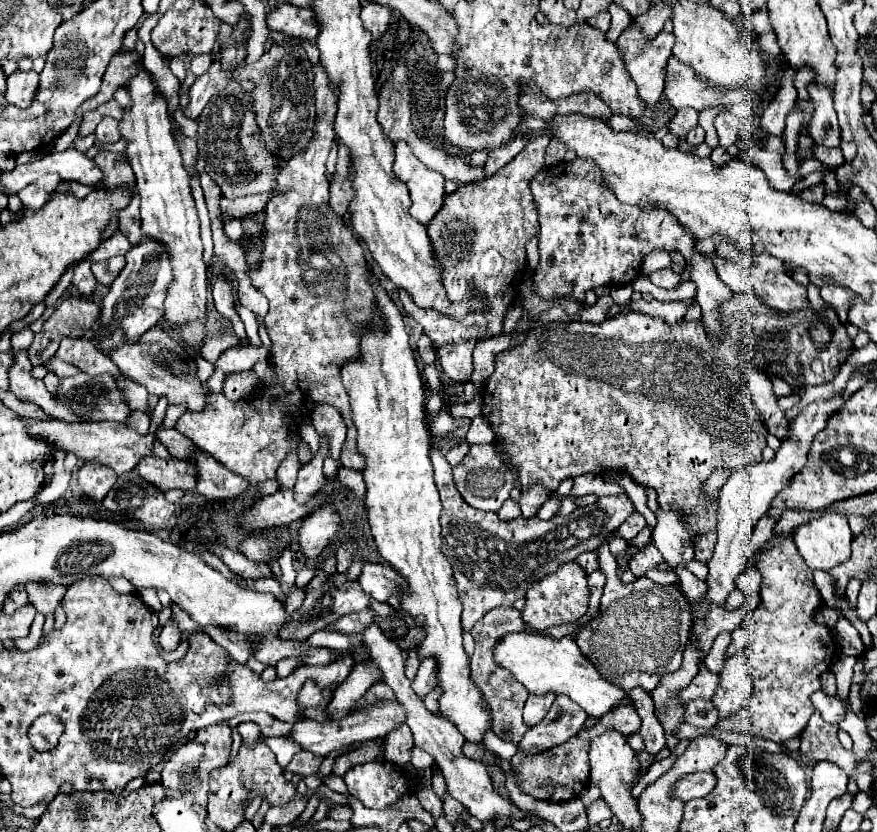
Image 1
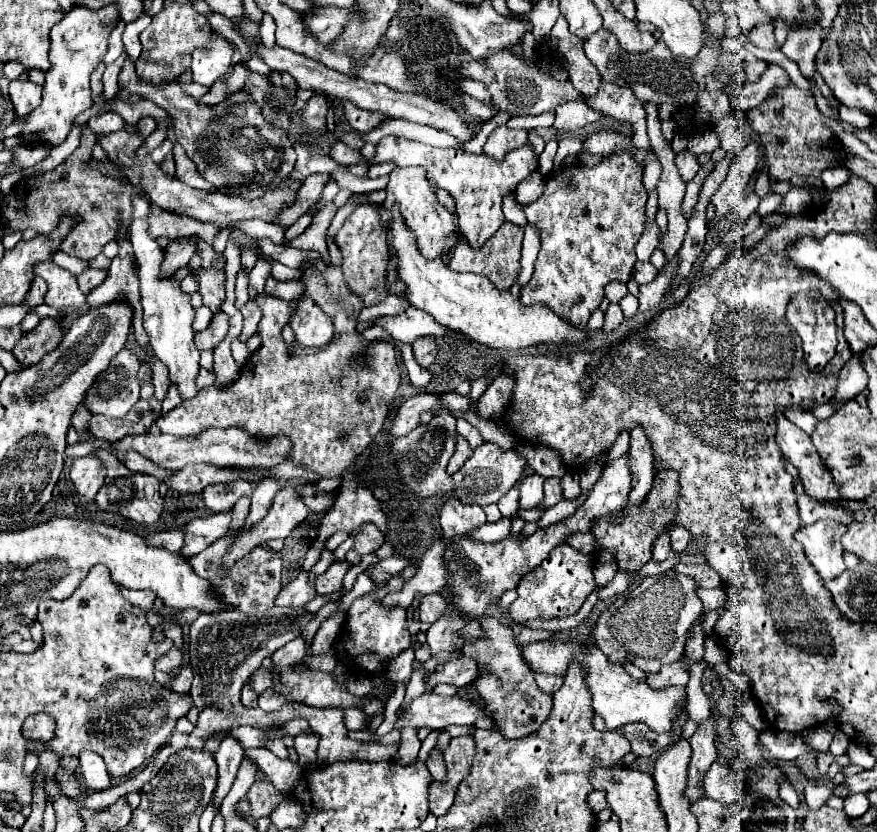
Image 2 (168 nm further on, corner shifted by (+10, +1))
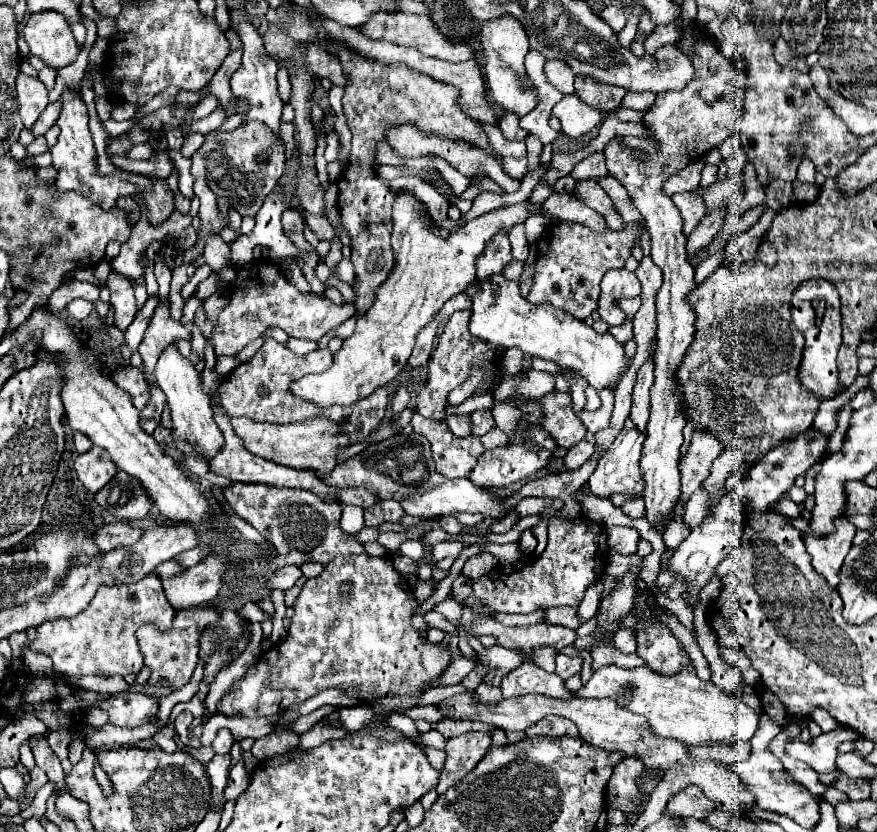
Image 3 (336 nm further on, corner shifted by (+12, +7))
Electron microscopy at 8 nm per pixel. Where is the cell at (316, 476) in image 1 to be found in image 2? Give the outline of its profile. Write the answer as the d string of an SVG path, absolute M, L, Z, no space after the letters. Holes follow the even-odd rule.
M290 478L286 482L282 492L276 494L268 516L260 524L256 524L250 534L242 536L240 542L236 542L232 546L232 550L228 550L228 554L222 558L224 570L228 570L238 558L242 558L254 546L266 544L266 540L272 540L272 538L284 540L308 516L308 512L310 512L308 506L304 506L304 502L300 502L300 498L296 498L296 486L300 486L300 482L304 482L304 480L306 478Z

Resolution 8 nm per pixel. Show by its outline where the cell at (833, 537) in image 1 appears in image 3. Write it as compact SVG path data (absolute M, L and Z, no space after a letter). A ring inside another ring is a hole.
M838 518L834 524L836 524L834 534L826 538L806 536L804 542L808 554L812 556L814 570L826 580L830 588L836 590L840 584L840 568L844 564L848 550L852 548L852 538L856 534L856 528L846 518Z

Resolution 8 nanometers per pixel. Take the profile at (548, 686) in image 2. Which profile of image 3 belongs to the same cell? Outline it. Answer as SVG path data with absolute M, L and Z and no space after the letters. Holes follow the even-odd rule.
M558 654L556 658L556 674L566 680L574 674L580 674L582 672L582 664L584 660L580 656L566 656L566 654Z

